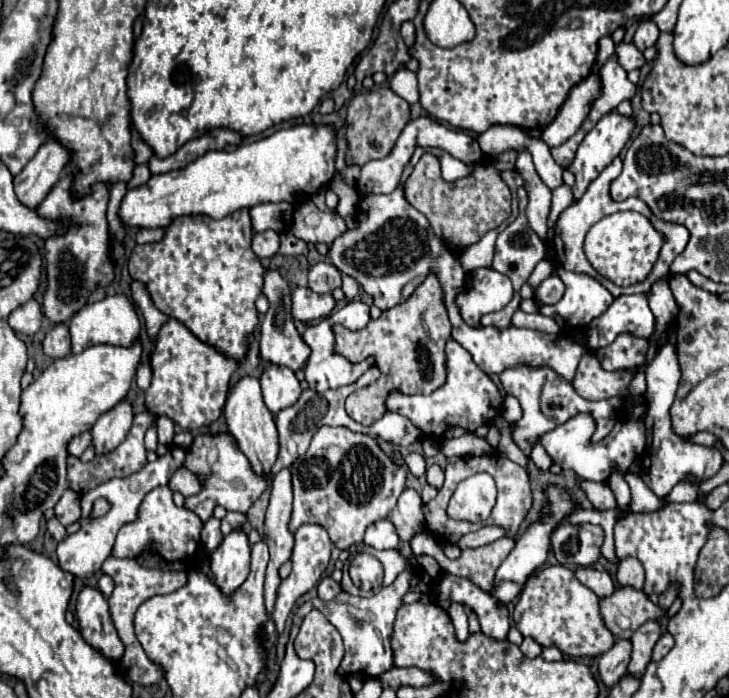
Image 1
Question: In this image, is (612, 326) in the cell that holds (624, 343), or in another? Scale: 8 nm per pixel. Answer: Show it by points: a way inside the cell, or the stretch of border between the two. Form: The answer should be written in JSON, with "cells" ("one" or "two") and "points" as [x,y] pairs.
{"cells":"two","points":[[593,352],[610,346],[619,334],[625,332],[630,332],[639,338],[650,339]]}

